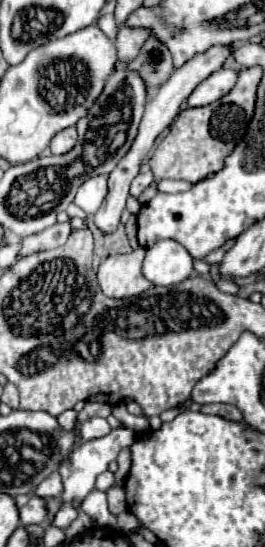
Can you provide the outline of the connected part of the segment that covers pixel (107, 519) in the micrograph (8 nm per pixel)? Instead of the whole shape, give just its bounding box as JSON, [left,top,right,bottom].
[82,489,116,527]

